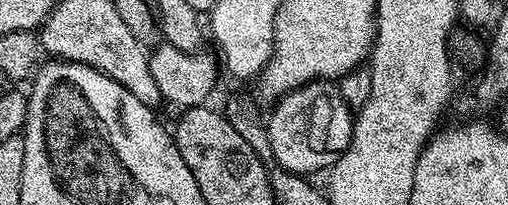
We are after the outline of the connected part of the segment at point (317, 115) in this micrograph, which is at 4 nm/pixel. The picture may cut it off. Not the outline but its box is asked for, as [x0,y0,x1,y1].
[267,81,354,176]

